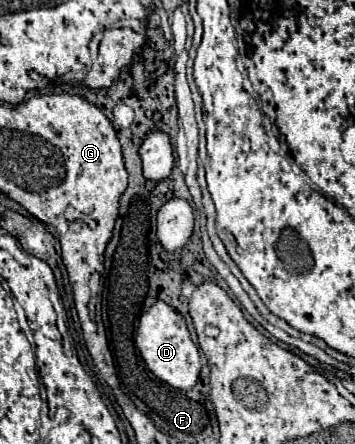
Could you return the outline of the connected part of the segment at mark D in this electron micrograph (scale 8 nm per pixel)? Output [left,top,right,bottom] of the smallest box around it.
[135,301,201,389]

